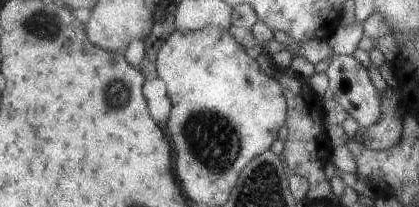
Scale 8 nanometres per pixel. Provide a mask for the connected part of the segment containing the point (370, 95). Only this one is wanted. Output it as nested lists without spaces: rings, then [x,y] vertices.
[[[334,55],[330,59],[329,67],[325,72],[329,78],[329,95],[340,103],[340,106],[356,119],[360,126],[360,133],[380,118],[380,97],[378,90],[372,84],[368,70],[354,55]]]

